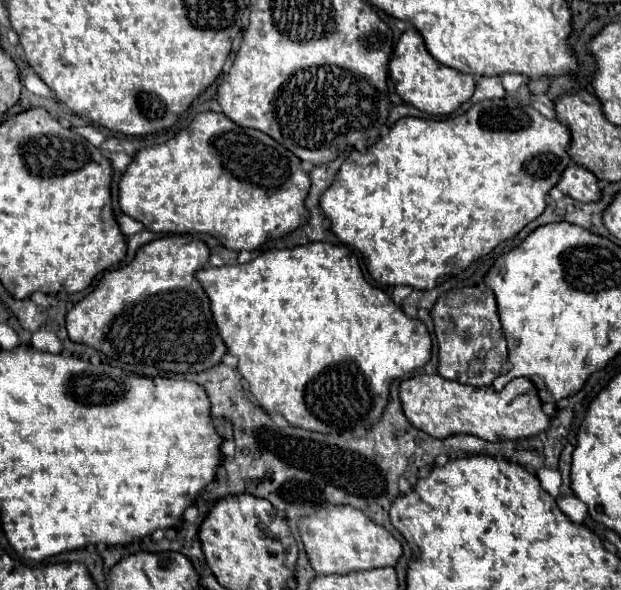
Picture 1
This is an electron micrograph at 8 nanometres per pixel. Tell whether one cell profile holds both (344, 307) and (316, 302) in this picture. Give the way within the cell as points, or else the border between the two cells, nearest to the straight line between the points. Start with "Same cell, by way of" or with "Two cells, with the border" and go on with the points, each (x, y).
Same cell, by way of (329, 312)

